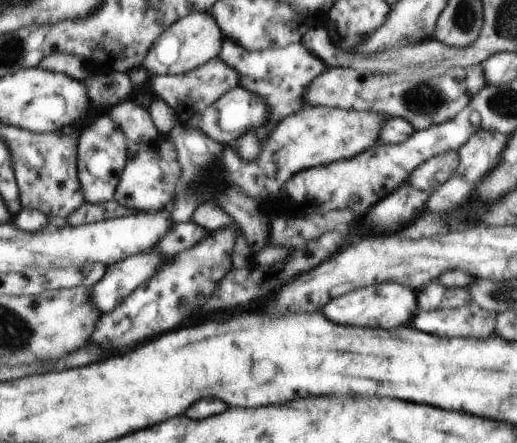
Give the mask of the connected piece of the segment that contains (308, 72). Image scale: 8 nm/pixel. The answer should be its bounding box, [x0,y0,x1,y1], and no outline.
[220,37,329,161]

